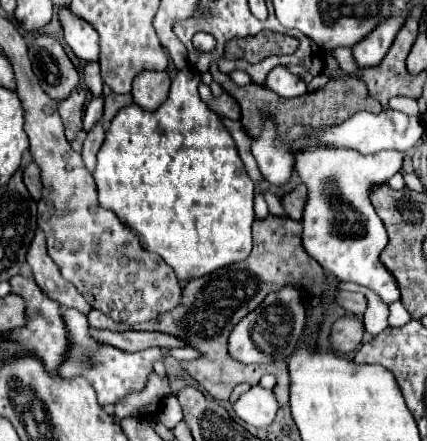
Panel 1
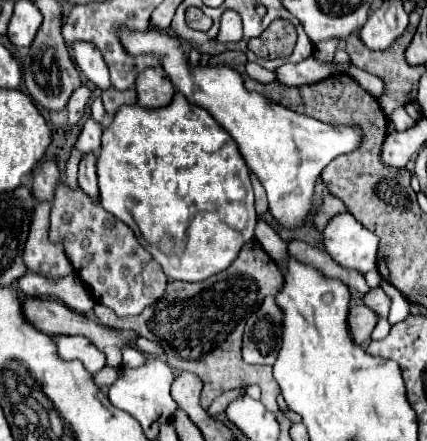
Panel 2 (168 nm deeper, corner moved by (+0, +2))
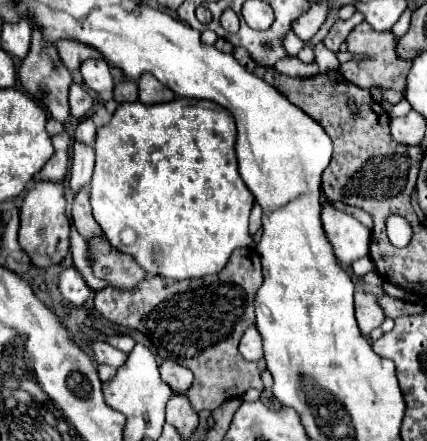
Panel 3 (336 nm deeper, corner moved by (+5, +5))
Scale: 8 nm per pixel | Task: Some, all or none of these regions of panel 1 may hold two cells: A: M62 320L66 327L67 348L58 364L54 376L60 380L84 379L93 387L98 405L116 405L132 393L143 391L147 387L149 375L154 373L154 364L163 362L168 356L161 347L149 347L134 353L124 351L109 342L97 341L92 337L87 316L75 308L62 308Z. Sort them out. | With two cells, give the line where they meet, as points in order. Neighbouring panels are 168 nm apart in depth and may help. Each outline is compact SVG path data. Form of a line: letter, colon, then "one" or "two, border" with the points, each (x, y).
A: one

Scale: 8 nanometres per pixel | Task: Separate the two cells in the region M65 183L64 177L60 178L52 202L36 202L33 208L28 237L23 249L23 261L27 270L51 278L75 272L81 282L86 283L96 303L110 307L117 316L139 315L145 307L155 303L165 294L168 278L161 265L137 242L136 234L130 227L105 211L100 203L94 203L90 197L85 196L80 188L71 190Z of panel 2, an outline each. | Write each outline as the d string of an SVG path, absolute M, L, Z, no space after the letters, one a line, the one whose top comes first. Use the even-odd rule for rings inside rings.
M64 177L60 178L52 199L49 237L64 246L66 257L71 261L74 272L82 283L86 283L96 303L110 307L117 316L139 315L145 307L155 303L165 294L168 278L161 265L137 242L136 234L130 227L105 211L100 203L94 203L90 197L85 196L80 188L71 190L65 183Z
M36 202L23 249L23 261L28 271L57 278L74 270L61 242L54 242L49 237L51 209L52 202Z

